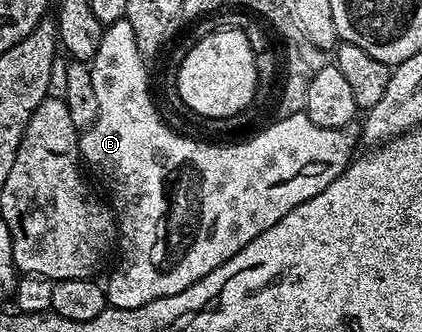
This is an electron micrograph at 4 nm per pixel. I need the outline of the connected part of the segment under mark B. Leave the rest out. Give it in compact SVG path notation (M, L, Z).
M126 20L114 22L104 29L101 36L101 48L97 48L97 56L91 59L89 65L93 76L93 89L97 92L97 120L80 133L79 152L82 161L88 162L92 172L99 177L102 189L105 192L113 192L113 196L109 199L109 206L117 223L120 262L119 267L112 272L111 279L105 282L105 289L108 303L116 310L141 308L158 298L168 298L174 294L185 292L185 288L197 284L197 280L209 276L209 272L213 272L218 266L225 265L233 256L237 256L237 252L241 252L241 248L245 248L245 244L249 244L249 240L257 240L257 236L261 236L261 232L273 228L273 224L277 224L277 220L281 220L281 216L293 212L293 208L297 208L297 204L305 204L305 200L317 196L317 192L321 192L326 186L333 184L333 180L337 180L337 176L341 176L343 171L351 165L353 155L356 153L354 150L355 142L357 146L357 138L356 135L354 138L350 134L352 132L350 129L321 128L317 124L313 124L313 120L309 120L306 113L279 116L272 126L265 127L260 134L253 135L248 142L235 142L232 146L210 146L207 142L194 142L193 139L186 138L185 135L178 134L175 130L170 130L163 123L163 118L159 115L154 100L151 99L151 78L147 75L149 62L148 59L141 56L141 52L137 48L137 36L133 36L133 24L129 24Z

